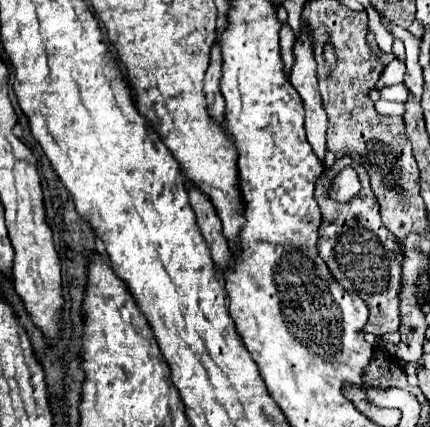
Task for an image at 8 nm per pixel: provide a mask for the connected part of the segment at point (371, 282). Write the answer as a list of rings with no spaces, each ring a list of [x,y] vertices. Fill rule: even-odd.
[[[342,156],[334,162],[332,168],[326,168],[322,176],[316,180],[314,188],[316,202],[322,210],[322,226],[320,226],[320,240],[318,240],[318,252],[322,260],[328,264],[332,276],[348,290],[356,292],[368,306],[370,318],[364,326],[364,332],[372,332],[374,336],[382,336],[388,332],[396,332],[400,324],[398,314],[398,294],[402,284],[402,262],[404,254],[400,252],[400,244],[396,244],[396,236],[384,228],[380,220],[380,206],[378,200],[370,188],[368,172],[358,166],[352,158]],[[346,166],[352,166],[358,172],[362,190],[350,200],[350,202],[334,202],[326,198],[332,178]]]

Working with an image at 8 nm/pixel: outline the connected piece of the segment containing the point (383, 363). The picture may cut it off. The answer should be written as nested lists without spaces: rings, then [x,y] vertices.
[[[374,350],[374,356],[368,364],[368,368],[364,370],[364,384],[372,384],[372,388],[404,388],[410,390],[412,386],[408,384],[408,378],[404,374],[404,370],[400,368],[400,362],[394,356],[386,356],[380,354],[378,350]]]

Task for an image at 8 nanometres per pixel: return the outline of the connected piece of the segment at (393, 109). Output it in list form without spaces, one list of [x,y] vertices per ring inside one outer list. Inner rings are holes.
[[[382,99],[376,101],[374,107],[380,115],[385,116],[403,116],[405,112],[403,104]]]

